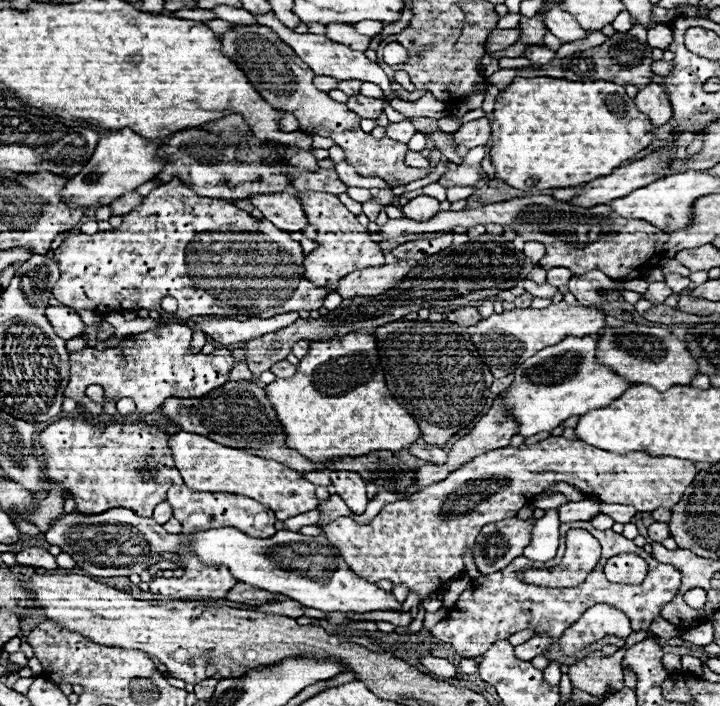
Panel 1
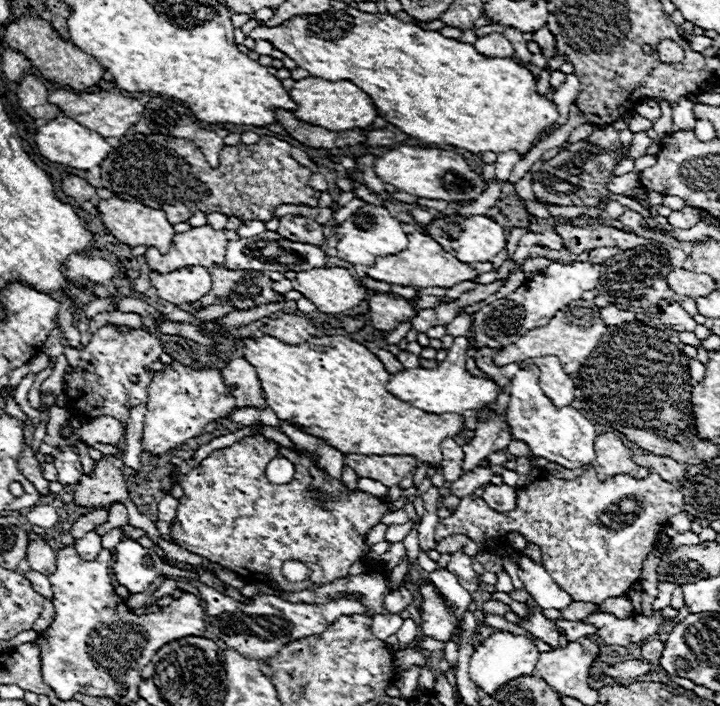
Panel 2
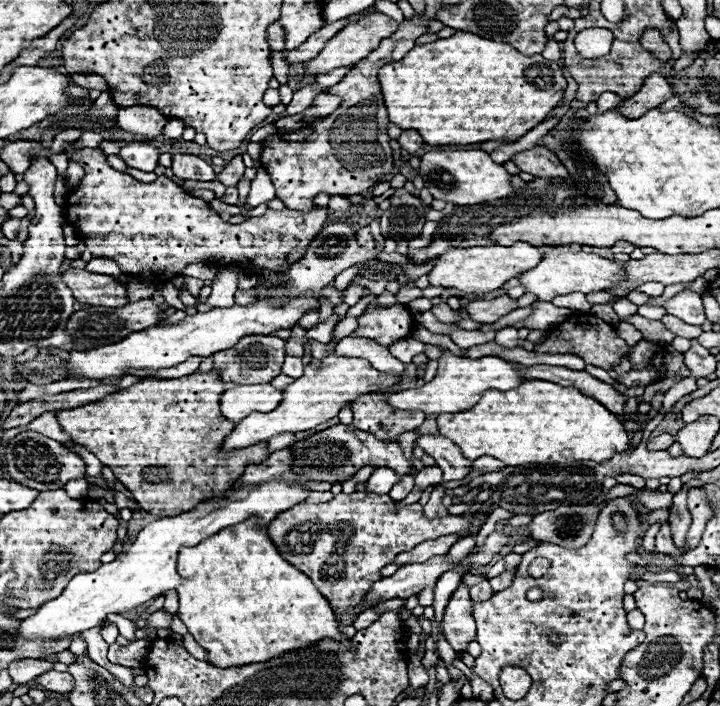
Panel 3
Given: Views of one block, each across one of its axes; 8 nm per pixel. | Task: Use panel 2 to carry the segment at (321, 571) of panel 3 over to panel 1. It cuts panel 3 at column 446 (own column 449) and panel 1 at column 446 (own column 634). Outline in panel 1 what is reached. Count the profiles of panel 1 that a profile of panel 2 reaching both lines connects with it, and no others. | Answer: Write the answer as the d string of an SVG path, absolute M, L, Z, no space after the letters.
M550 436L530 446L506 446L490 450L488 454L480 454L472 462L464 464L460 470L452 472L446 480L426 486L404 500L386 504L372 522L358 524L352 518L338 518L336 522L324 526L324 534L334 546L342 550L344 560L348 560L352 570L362 578L368 578L370 582L390 580L394 584L406 584L412 592L418 592L422 598L426 598L446 582L454 580L454 576L464 572L462 550L466 546L474 546L482 526L490 522L500 522L504 518L514 518L518 510L526 504L526 500L532 500L532 496L544 492L556 482L576 486L584 494L596 496L600 502L606 504L626 504L634 506L638 512L654 512L660 506L676 506L676 502L680 502L680 498L684 496L684 490L694 482L696 474L698 468L694 466L694 462L680 462L678 458L660 458L650 454L612 454L582 440Z

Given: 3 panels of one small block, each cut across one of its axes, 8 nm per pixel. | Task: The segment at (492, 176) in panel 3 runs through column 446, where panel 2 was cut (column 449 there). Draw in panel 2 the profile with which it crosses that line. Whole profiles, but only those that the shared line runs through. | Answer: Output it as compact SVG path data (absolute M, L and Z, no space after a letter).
M398 146L394 150L384 152L376 158L374 170L378 178L386 184L398 188L398 192L408 192L418 198L430 200L446 200L446 202L468 202L476 200L484 194L486 182L472 166L456 152L438 150L438 148L414 148L414 146Z

